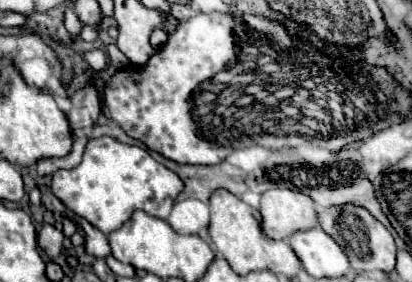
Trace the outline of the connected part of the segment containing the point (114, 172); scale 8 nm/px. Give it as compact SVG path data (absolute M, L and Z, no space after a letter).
M111 137L91 139L85 145L83 161L71 171L53 173L51 181L51 193L61 199L75 215L87 219L105 235L117 231L137 209L153 217L167 219L181 189L181 179L157 163L145 149L123 145Z

